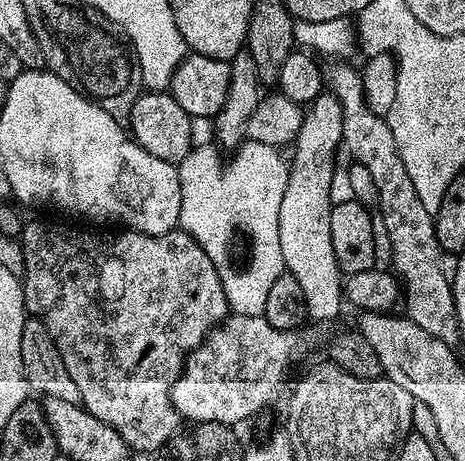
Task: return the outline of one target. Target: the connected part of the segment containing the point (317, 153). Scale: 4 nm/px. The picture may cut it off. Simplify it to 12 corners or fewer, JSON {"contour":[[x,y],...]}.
{"contour":[[321,93],[291,148],[278,241],[309,320],[342,307],[330,242],[340,98]]}

